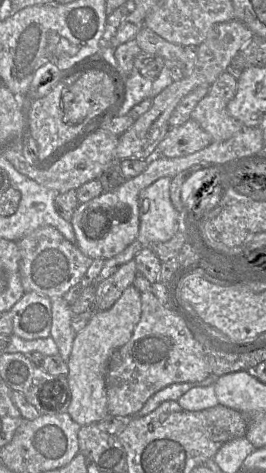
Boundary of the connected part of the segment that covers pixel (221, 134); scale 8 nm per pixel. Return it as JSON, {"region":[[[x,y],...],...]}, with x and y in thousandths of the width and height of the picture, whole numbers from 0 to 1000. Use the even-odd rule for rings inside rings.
{"region":[[[868,148],[835,154],[789,182],[774,203],[748,214],[718,237],[718,252],[793,288],[797,298],[842,298],[902,279],[917,264],[853,239],[853,222],[891,190],[891,156]]]}

